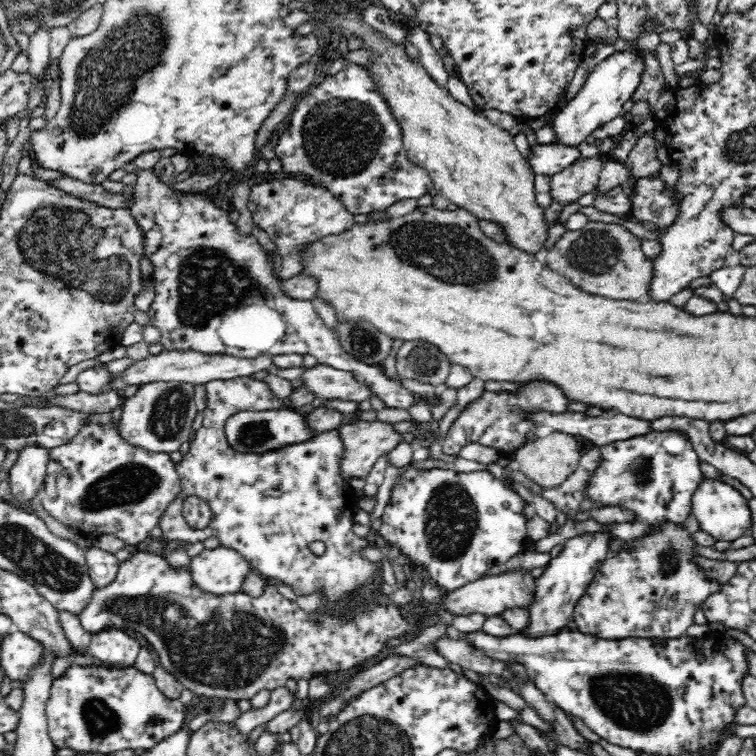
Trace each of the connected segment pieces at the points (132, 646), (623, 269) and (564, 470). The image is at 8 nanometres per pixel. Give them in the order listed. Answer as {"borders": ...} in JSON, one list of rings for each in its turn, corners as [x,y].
{"borders":[[[[113,629],[100,631],[90,638],[88,653],[107,663],[120,663],[132,666],[135,663],[141,645],[125,630]]],[[[589,221],[579,230],[567,230],[544,258],[548,268],[566,277],[576,288],[614,300],[642,301],[652,276],[652,263],[640,249],[639,239],[622,225]]],[[[555,430],[547,436],[538,437],[524,445],[515,452],[513,458],[517,470],[522,471],[528,478],[546,488],[554,488],[564,482],[570,474],[576,472],[582,455],[584,454],[582,454],[582,439],[580,437]]]]}

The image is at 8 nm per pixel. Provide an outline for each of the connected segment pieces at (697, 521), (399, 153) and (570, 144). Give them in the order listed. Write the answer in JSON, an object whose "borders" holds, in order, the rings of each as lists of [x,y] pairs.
{"borders":[[[[706,479],[700,483],[692,499],[691,516],[695,527],[704,530],[714,540],[732,541],[740,538],[740,534],[750,527],[751,510],[742,494],[724,482]]],[[[351,62],[344,65],[335,75],[312,87],[306,98],[297,101],[295,108],[290,127],[278,138],[275,147],[275,154],[283,163],[283,171],[326,185],[343,200],[352,214],[366,215],[374,210],[384,211],[399,200],[422,198],[434,190],[429,173],[408,159],[399,123],[378,96],[368,80],[368,73],[360,65]]],[[[632,50],[618,51],[610,58],[596,65],[594,72],[588,75],[576,95],[554,116],[551,122],[553,146],[558,148],[577,148],[588,136],[604,124],[623,115],[623,105],[631,99],[642,74],[642,61]]]]}

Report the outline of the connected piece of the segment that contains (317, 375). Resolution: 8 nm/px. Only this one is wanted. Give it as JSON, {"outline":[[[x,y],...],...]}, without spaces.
{"outline":[[[318,363],[304,370],[300,380],[302,388],[322,400],[339,398],[346,402],[362,402],[372,395],[367,386],[356,383],[349,372],[336,370],[327,364]]]}

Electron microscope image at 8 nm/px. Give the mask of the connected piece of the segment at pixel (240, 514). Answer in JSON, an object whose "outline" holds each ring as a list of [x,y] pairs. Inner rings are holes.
{"outline":[[[251,377],[214,380],[206,386],[206,407],[202,410],[202,427],[195,432],[195,437],[183,459],[176,463],[182,485],[182,494],[200,496],[209,502],[213,510],[212,522],[204,529],[193,529],[181,516],[181,498],[173,500],[162,515],[158,527],[162,536],[172,542],[202,542],[206,538],[218,538],[222,547],[238,551],[246,563],[270,581],[289,583],[297,596],[310,594],[317,589],[323,590],[323,604],[332,605],[333,600],[340,600],[356,594],[355,591],[377,576],[377,563],[372,563],[361,556],[360,548],[373,543],[372,538],[360,538],[352,532],[352,516],[361,508],[361,499],[350,489],[348,482],[342,479],[338,471],[338,458],[342,454],[342,441],[338,431],[333,430],[308,440],[291,444],[278,450],[269,450],[260,454],[241,453],[234,450],[224,436],[224,420],[230,412],[237,409],[278,409],[285,408],[286,402],[277,397],[266,382]],[[324,542],[325,552],[316,555],[310,544]]]}

